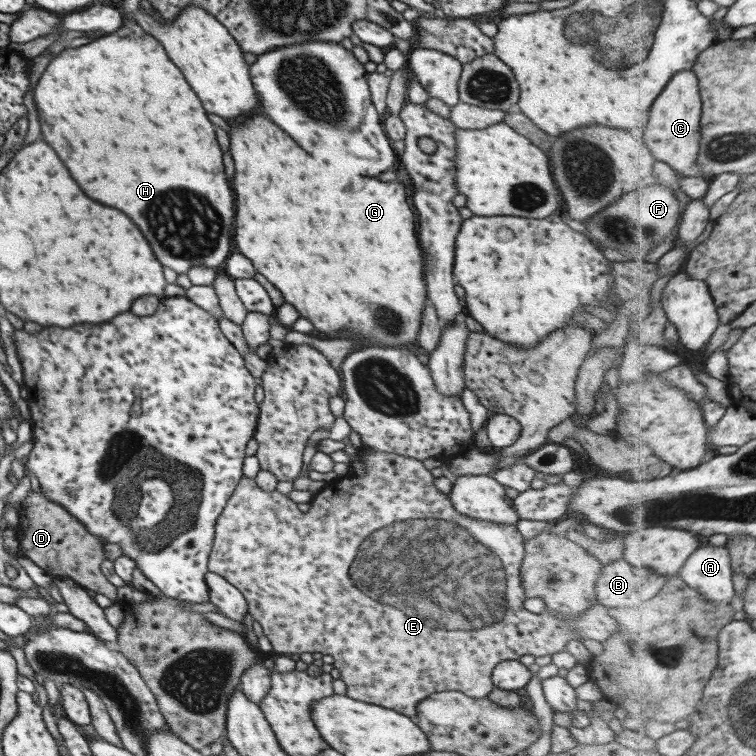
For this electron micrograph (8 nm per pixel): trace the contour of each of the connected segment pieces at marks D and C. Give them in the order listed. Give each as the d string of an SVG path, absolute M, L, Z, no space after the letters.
M27 492L20 503L18 524L16 525L18 550L45 572L53 577L66 577L77 585L101 594L110 601L116 602L115 588L100 571L104 561L103 543L97 536L89 534L81 522L77 522L72 514L63 510L59 504L43 498L40 492Z
M683 70L683 72L681 72L681 74L677 74L677 76L675 76L675 78L673 78L669 84L666 84L666 87L662 90L662 93L655 99L654 109L651 110L651 121L649 122L645 132L647 133L647 144L651 146L651 152L653 152L657 161L663 160L663 162L667 162L667 164L670 164L677 172L685 176L693 178L705 177L709 180L709 178L704 174L698 165L698 156L702 145L702 108L702 93L699 77L695 76L695 72L691 72L691 70Z

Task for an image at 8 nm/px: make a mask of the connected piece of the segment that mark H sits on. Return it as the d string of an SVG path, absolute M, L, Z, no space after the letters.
M121 13L121 26L107 36L98 36L99 40L89 40L89 44L79 46L79 48L63 49L55 58L47 64L41 73L37 84L34 86L32 99L39 116L39 124L41 124L41 136L43 140L47 140L47 144L57 152L57 156L61 158L61 162L67 166L67 170L71 172L71 178L75 178L75 182L79 184L79 188L93 200L117 208L121 212L125 212L131 222L137 224L137 228L141 230L143 238L149 242L155 258L161 262L161 266L167 266L174 270L176 274L183 274L192 266L204 266L212 269L222 267L225 259L230 255L229 246L231 246L231 216L233 216L233 194L227 186L225 174L223 174L223 166L221 166L221 150L215 142L215 134L211 124L207 122L207 116L199 104L199 100L195 98L193 90L187 86L187 82L183 80L181 72L171 64L171 60L165 56L163 48L159 46L156 38L150 34L143 32L143 29L135 23L135 20L129 14Z

